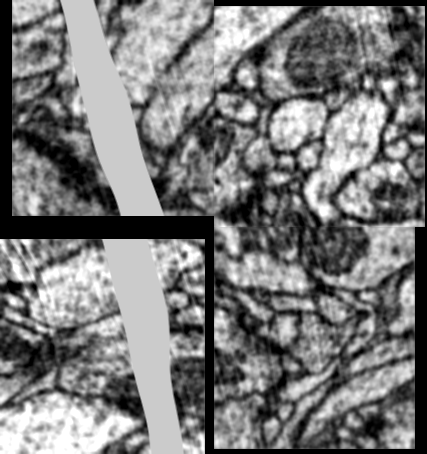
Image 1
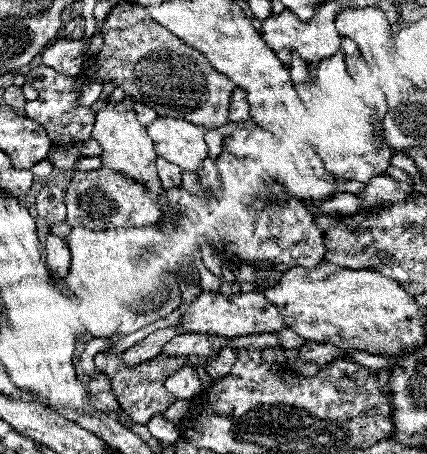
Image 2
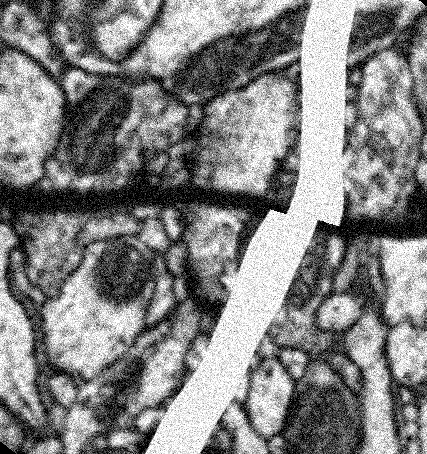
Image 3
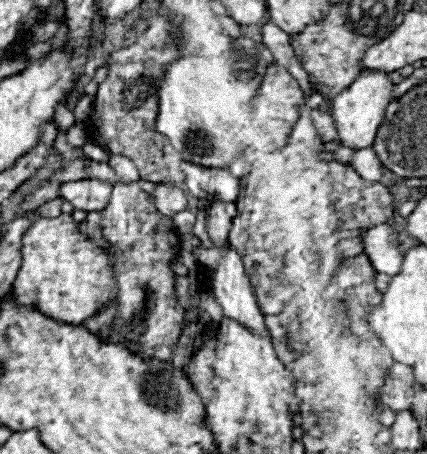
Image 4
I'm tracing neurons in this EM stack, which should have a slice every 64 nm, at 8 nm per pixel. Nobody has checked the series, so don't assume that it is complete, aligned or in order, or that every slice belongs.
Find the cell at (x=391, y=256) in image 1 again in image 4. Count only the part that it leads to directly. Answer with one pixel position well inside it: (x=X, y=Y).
(x=199, y=104)

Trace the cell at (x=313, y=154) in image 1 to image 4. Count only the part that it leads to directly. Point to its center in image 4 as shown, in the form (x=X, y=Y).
(x=324, y=125)

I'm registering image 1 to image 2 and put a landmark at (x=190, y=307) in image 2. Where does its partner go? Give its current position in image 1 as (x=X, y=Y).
(x=283, y=264)

